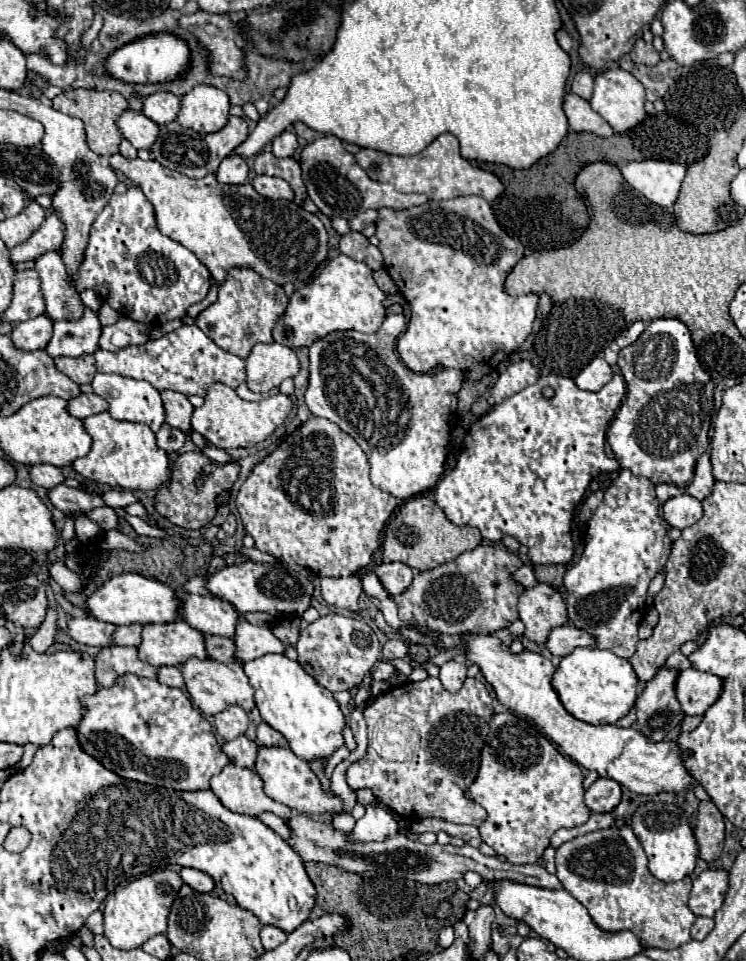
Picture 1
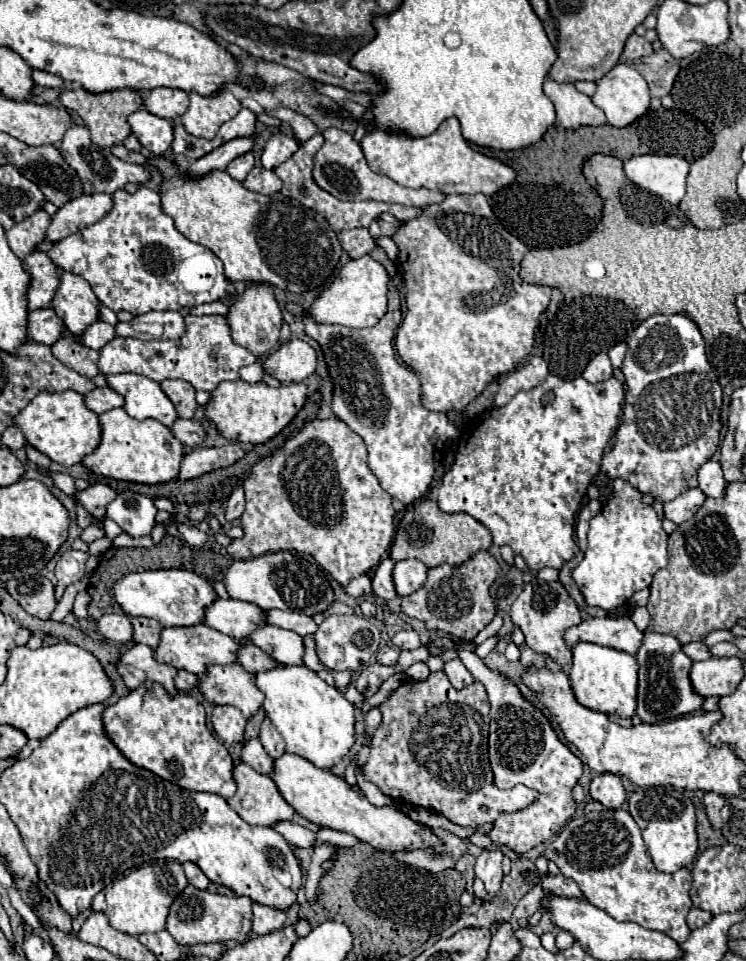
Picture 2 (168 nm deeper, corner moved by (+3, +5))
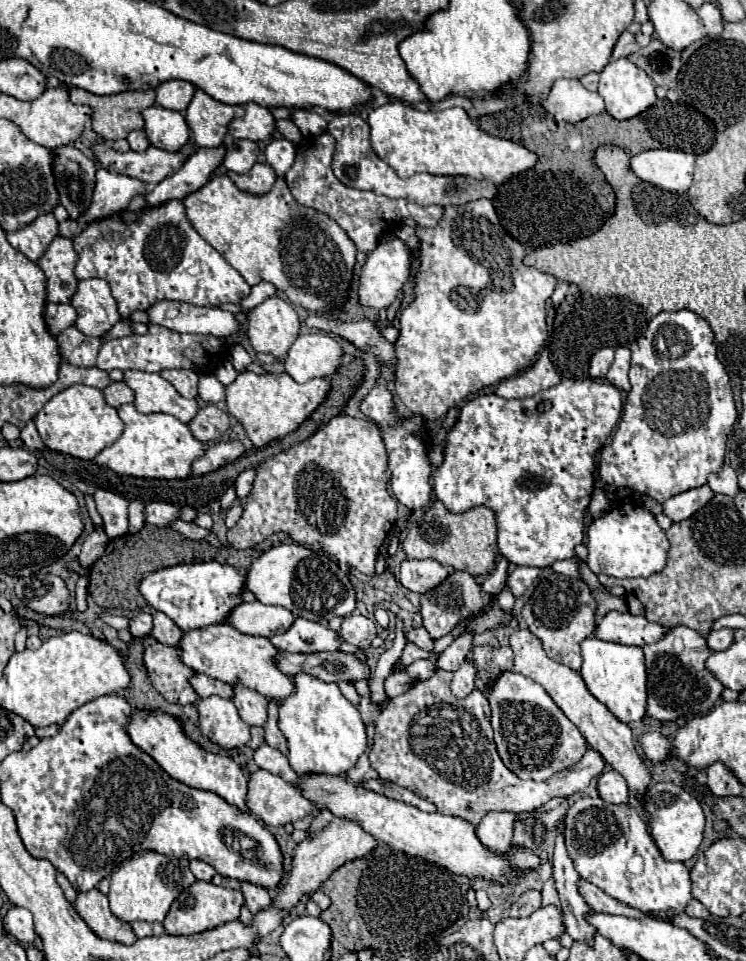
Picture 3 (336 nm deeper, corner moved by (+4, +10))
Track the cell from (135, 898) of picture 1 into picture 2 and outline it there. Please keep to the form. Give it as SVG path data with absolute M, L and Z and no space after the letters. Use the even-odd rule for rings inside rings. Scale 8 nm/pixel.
M175 860L165 864L149 864L133 870L129 876L115 882L107 892L107 910L109 922L113 928L127 932L131 936L139 936L143 932L159 932L165 928L165 918L169 914L169 906L175 896L187 886L187 878L183 866Z

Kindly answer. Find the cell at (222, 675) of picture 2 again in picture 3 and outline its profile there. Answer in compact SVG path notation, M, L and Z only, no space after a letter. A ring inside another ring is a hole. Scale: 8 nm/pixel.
M234 683L232 689L234 689L232 703L236 705L242 721L246 721L248 725L264 725L266 707L270 701L264 695L258 695L258 691L250 691L248 687L242 687L242 683Z

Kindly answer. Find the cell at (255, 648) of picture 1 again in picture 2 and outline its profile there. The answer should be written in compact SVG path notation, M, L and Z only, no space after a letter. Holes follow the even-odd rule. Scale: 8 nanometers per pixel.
M265 624L251 634L251 642L287 666L303 664L303 654L305 654L303 638L293 630Z

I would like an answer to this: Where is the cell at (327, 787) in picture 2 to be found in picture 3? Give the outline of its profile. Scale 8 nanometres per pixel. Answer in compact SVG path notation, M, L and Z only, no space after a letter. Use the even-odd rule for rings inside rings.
M298 775L296 789L314 803L316 809L328 809L332 815L340 819L356 821L366 833L370 833L378 843L394 847L394 851L402 851L406 855L422 857L430 863L450 869L456 875L464 877L484 877L496 883L504 883L508 877L518 875L514 867L534 869L538 867L540 859L534 853L522 849L510 849L506 855L494 855L482 847L478 841L474 827L460 819L442 813L422 813L414 805L406 805L396 799L386 799L374 791L366 791L362 783L348 781L342 775Z

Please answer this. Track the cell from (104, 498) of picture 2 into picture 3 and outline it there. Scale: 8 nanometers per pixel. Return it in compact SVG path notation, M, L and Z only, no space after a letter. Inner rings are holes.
M98 487L94 491L96 509L104 519L104 527L108 529L108 537L116 539L128 533L128 501L122 495L116 495L108 489Z

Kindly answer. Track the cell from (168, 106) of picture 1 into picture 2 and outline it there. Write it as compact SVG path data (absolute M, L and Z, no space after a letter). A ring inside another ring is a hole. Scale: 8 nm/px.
M155 88L145 98L145 108L161 118L177 120L189 106L189 94L175 88Z

